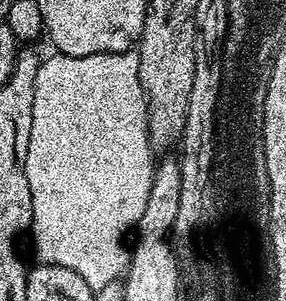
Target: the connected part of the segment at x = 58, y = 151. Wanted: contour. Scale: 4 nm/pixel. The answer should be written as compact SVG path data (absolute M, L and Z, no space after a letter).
M136 52L126 54L95 54L94 56L66 56L53 53L53 58L45 57L38 68L38 80L34 80L34 124L30 128L30 148L26 152L26 180L30 180L32 197L32 229L30 238L36 241L36 254L41 263L50 266L70 268L82 276L82 280L99 284L120 270L119 262L125 261L126 254L120 251L120 241L124 233L137 225L146 210L147 198L151 194L154 175L154 151L148 136L148 100L144 97L140 82L140 55Z

